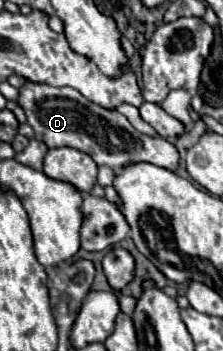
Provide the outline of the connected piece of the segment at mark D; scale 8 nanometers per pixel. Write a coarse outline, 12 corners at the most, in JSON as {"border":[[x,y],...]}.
{"border":[[26,81],[18,103],[36,139],[114,171],[170,171],[170,141],[72,87]]}

